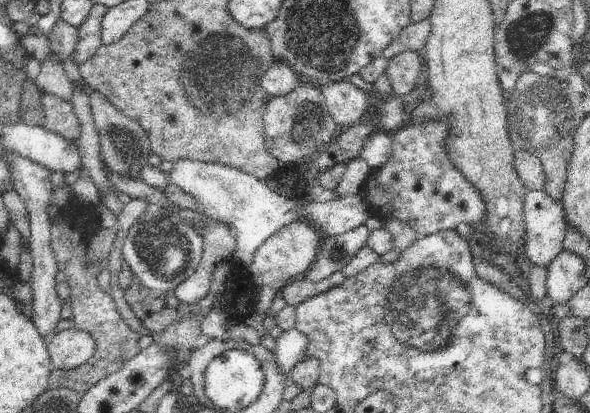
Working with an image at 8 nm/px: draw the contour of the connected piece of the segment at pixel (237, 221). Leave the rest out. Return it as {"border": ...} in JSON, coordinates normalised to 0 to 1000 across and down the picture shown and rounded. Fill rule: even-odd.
{"border":[[[303,385],[293,395],[286,424],[293,446],[327,472],[337,494],[337,511],[378,533],[378,547],[385,542],[388,559],[403,574],[408,591],[386,620],[397,637],[415,649],[427,637],[436,598],[483,545],[507,533],[497,523],[497,513],[503,499],[519,496],[503,492],[502,482],[483,470],[459,470],[447,436],[441,438],[434,426],[371,395]]]}

